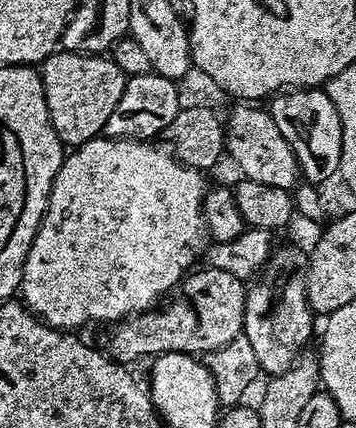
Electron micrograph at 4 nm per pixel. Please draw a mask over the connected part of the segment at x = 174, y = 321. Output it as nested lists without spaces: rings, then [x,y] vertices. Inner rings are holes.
[[[201,266],[179,284],[175,294],[163,305],[151,311],[139,312],[115,324],[106,346],[107,354],[118,363],[132,365],[135,359],[147,360],[171,351],[199,356],[201,353],[220,350],[243,332],[245,290],[245,280],[234,277],[234,273],[225,273],[217,267]]]

